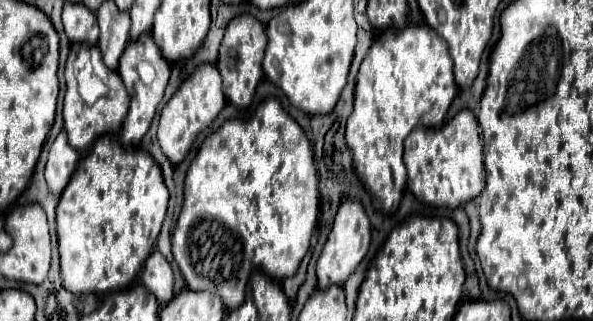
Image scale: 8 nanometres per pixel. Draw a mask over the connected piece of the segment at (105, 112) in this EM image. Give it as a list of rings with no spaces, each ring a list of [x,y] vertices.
[[[74,45],[72,51],[70,51],[70,57],[66,61],[66,85],[68,85],[68,91],[66,91],[66,97],[64,97],[64,129],[68,133],[68,141],[72,141],[72,145],[78,149],[78,151],[86,151],[92,147],[92,143],[100,137],[100,135],[110,135],[110,133],[116,133],[122,125],[122,119],[126,117],[128,113],[128,93],[124,89],[124,83],[120,81],[120,75],[112,69],[108,69],[104,63],[102,63],[102,55],[98,51],[96,45],[90,47],[90,53],[92,53],[92,65],[94,65],[94,73],[108,85],[108,95],[100,101],[96,101],[94,105],[86,105],[78,93],[78,85],[76,85],[76,79],[74,79],[74,73],[72,73],[72,61],[74,61],[74,55],[78,53],[78,47]]]

